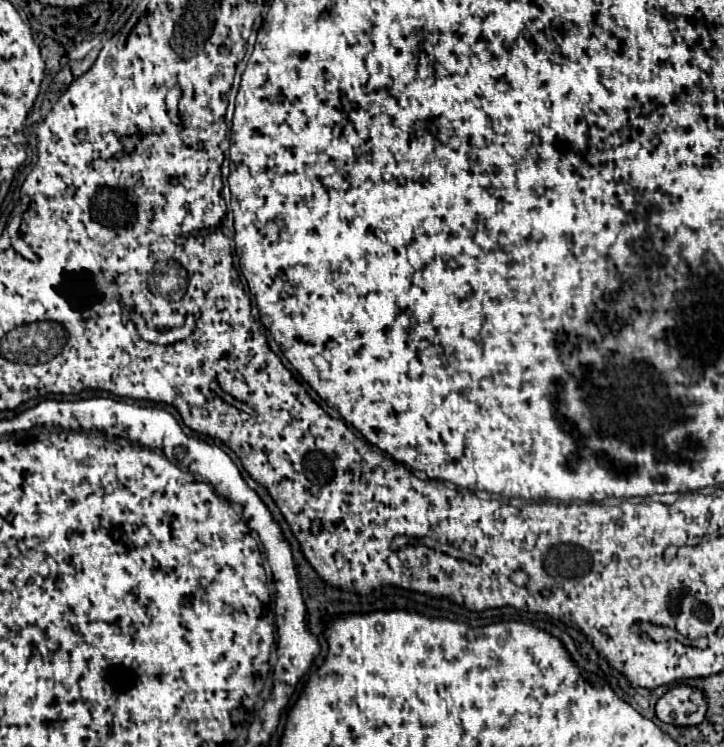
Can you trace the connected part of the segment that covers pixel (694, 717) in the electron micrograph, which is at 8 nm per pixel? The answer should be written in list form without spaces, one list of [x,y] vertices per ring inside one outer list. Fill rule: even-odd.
[[[679,684],[659,698],[655,712],[657,718],[667,724],[697,726],[705,718],[707,698],[703,690],[687,684]]]

